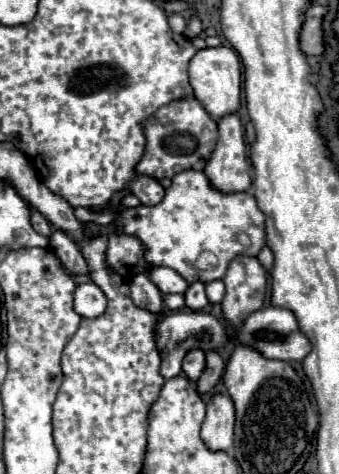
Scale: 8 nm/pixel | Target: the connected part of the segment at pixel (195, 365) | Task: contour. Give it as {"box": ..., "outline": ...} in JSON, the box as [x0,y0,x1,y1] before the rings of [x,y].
{"box":[182,350,204,380],"outline":[[[190,350],[190,352],[184,356],[182,370],[184,370],[184,374],[186,374],[190,380],[198,380],[198,376],[200,376],[202,370],[204,370],[204,352],[202,352],[202,350]]]}

